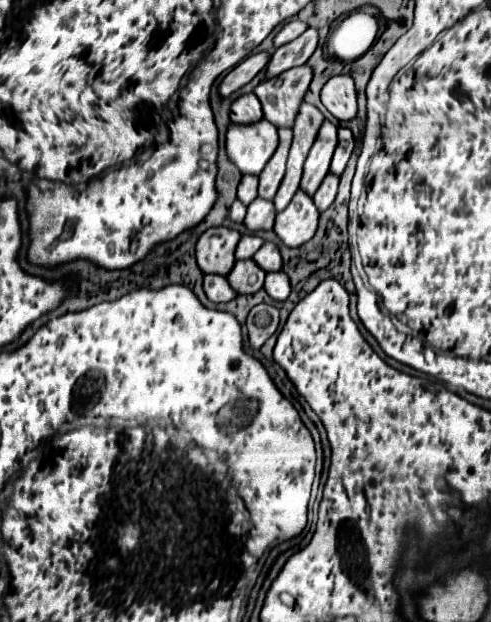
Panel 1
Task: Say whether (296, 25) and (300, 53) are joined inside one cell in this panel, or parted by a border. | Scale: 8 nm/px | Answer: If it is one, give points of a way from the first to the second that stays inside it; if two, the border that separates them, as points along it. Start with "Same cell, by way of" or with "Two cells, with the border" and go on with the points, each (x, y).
Two cells, with the border (277, 48), (296, 40), (310, 27)

